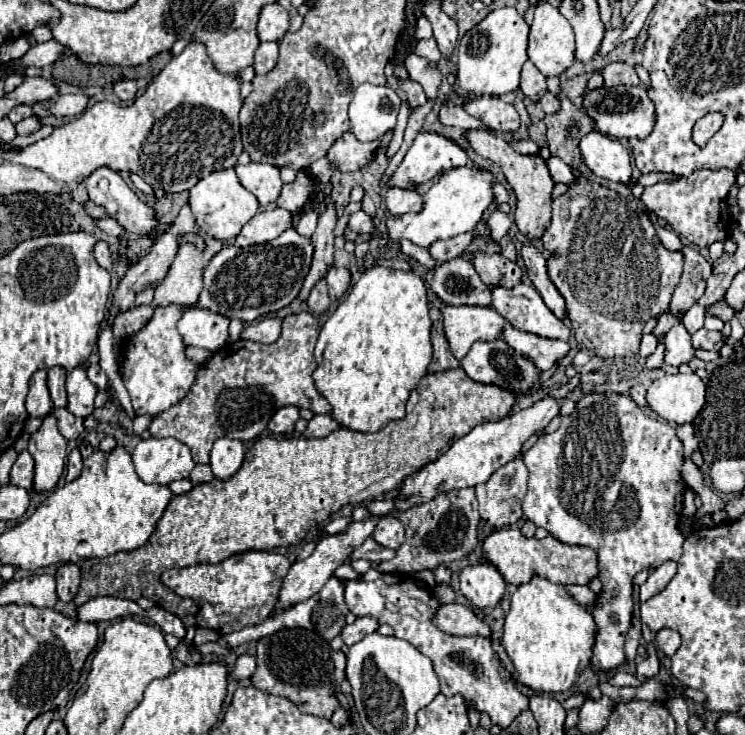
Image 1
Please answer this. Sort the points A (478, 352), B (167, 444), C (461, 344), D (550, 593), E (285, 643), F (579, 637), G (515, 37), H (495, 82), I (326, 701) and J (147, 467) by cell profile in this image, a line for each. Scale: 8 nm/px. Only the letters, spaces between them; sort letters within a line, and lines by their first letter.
A
B J
C
D F
E I
G H

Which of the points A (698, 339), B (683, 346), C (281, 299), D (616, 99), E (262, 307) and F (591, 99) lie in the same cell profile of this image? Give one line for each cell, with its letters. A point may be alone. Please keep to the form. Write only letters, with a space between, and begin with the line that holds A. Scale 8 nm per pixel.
A
B
C E
D F

